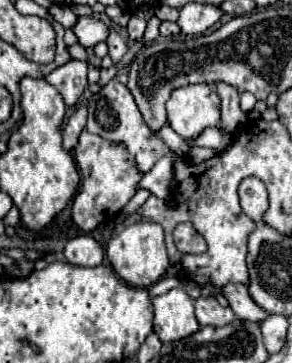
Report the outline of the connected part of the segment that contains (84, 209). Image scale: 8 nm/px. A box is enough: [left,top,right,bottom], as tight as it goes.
[72,130,142,232]

